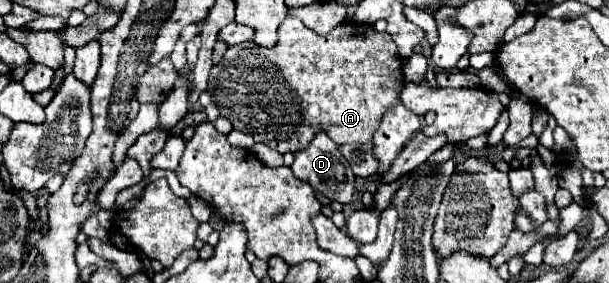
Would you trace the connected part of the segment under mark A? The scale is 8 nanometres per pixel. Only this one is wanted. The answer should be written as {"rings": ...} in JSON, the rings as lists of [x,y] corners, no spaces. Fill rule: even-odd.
{"rings":[[[286,18],[278,28],[278,42],[270,48],[254,42],[228,46],[220,64],[212,66],[208,80],[208,94],[218,106],[220,114],[256,142],[272,150],[298,152],[310,144],[316,132],[328,132],[338,144],[364,144],[372,140],[384,114],[400,102],[404,88],[404,72],[398,50],[388,32],[376,32],[368,24],[344,22],[326,35],[318,35],[306,28],[298,18]]]}

